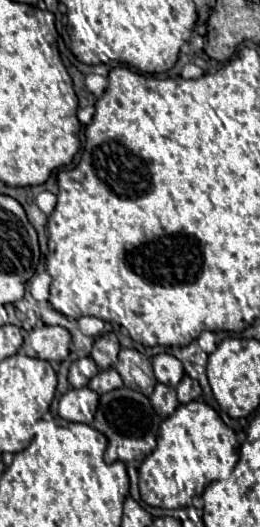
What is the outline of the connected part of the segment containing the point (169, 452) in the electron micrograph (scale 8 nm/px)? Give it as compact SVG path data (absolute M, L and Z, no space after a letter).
M201 401L179 405L177 411L161 423L157 447L139 467L141 499L151 507L189 507L193 497L199 497L209 483L221 479L223 471L233 471L237 461L235 433L221 421L215 409Z

